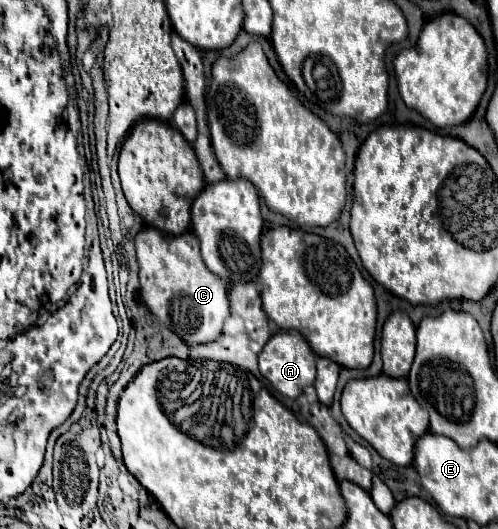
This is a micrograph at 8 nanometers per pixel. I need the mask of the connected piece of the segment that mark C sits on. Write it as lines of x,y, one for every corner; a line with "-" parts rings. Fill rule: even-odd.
146,226
136,234
134,244
140,266
140,294
150,312
188,344
214,342
222,334
222,324
230,314
228,294
224,280
202,264
200,244
194,232
170,236

